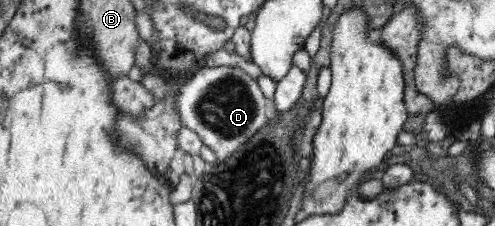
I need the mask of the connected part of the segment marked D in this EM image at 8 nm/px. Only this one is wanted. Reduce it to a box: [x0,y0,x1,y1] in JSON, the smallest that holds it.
[176,66,268,161]

